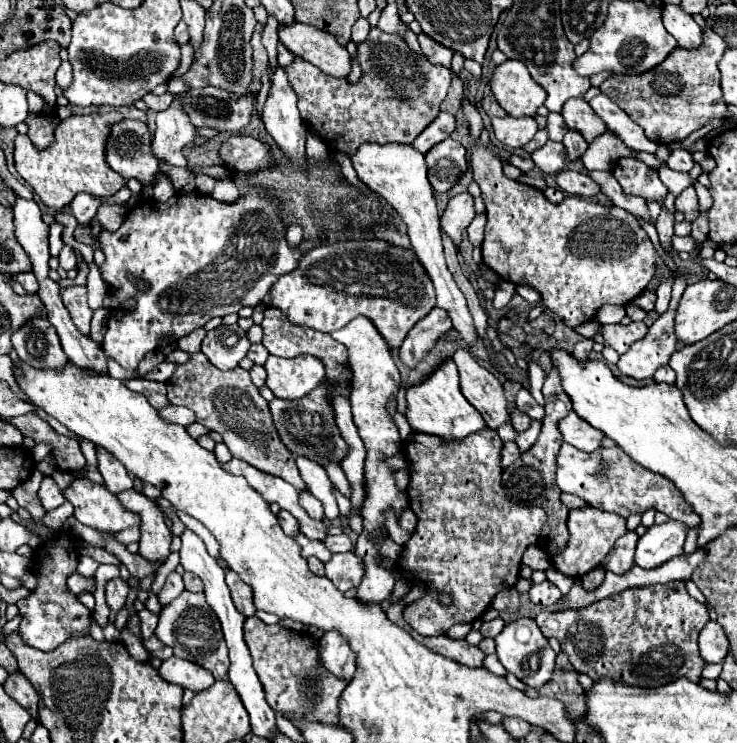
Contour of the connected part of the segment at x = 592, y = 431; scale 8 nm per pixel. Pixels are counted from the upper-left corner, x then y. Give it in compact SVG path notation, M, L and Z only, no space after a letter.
M569 412L569 416L559 422L559 430L563 434L563 442L573 444L575 448L585 452L593 452L601 448L601 442L605 438L603 432L597 432L597 428L585 424L585 420L577 416L577 412Z

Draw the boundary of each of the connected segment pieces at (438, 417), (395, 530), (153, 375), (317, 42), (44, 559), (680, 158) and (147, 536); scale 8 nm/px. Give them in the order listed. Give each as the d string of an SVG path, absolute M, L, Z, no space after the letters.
M445 358L419 384L407 388L405 398L407 398L407 420L415 432L435 434L445 440L455 440L455 438L459 440L459 438L465 438L465 436L485 428L485 420L481 418L481 414L461 394L457 366L453 364L451 358Z
M387 510L384 515L385 526L388 530L389 537L400 546L404 546L408 542L412 533L404 529L400 529L397 518L391 510Z
M163 362L163 364L155 366L155 368L153 368L145 378L149 378L149 380L157 380L157 382L167 382L167 380L173 376L173 372L177 370L177 366L179 366L179 364Z
M293 22L277 30L279 42L289 48L295 56L315 64L321 72L333 78L345 78L351 72L351 54L345 46L339 46L337 40L315 26Z
M57 534L57 542L43 542L43 546L33 556L33 572L39 574L39 586L27 596L25 600L19 600L19 612L23 616L23 622L19 626L19 634L25 640L25 644L39 648L39 650L55 650L59 644L63 644L69 634L89 632L89 610L67 590L67 576L71 576L77 568L77 552L79 540L69 534Z
M677 148L677 150L673 150L671 152L671 156L669 156L669 168L673 168L673 170L679 170L679 172L689 172L691 168L693 168L693 158L691 158L691 154L687 152L687 150L683 150L683 148Z
M129 488L129 492L119 492L117 500L123 508L135 512L141 518L141 538L139 538L139 554L147 560L163 560L169 556L171 532L165 526L165 516L159 506L139 494L137 490Z

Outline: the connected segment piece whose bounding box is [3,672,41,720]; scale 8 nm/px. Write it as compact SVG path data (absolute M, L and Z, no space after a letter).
M19 672L9 674L3 688L15 702L19 702L31 714L31 718L37 720L37 708L39 708L41 698L39 698L37 690L33 688L33 684L29 684L29 680L25 680L25 676L21 676Z

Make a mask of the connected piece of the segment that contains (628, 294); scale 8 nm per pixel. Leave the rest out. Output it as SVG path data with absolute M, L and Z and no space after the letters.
M479 144L473 148L473 178L481 186L487 206L487 226L481 250L483 262L491 270L495 270L503 280L535 288L541 294L541 304L571 328L593 320L599 306L629 304L647 288L655 272L655 248L633 214L617 206L601 206L577 196L567 196L563 202L551 204L541 190L509 180L499 170L499 164L501 160L493 150Z

